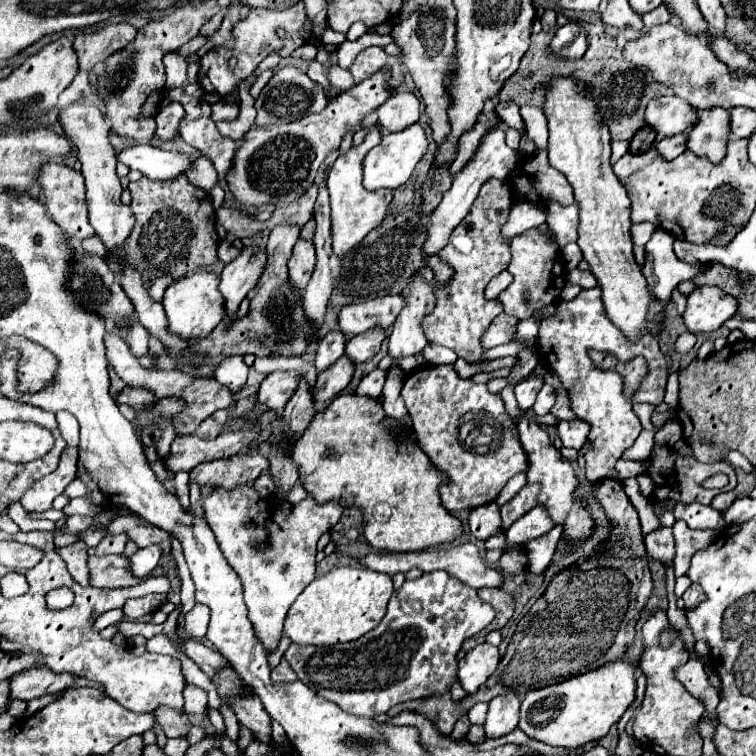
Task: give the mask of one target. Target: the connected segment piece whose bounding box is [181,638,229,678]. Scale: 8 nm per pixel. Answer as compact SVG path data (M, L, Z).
M183 638L181 642L183 642L185 654L187 654L209 678L215 678L215 674L219 674L225 666L229 666L229 660L227 660L225 656L221 656L221 652L203 646L199 640Z

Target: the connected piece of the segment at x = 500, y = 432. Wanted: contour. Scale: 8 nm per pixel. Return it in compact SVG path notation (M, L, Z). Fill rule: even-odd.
M453 364L421 366L411 372L405 378L401 396L407 402L421 448L425 448L435 466L449 474L451 484L441 486L441 496L451 512L493 502L515 474L529 470L529 458L519 442L519 434L509 432L513 420L501 396L491 394L485 384L459 378Z

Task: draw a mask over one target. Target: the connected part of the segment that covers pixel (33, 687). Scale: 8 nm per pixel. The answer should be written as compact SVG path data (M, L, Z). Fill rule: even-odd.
M35 666L29 670L23 670L19 674L13 674L9 680L11 696L19 700L35 700L45 694L57 694L75 684L79 676L71 672L53 672L47 666Z

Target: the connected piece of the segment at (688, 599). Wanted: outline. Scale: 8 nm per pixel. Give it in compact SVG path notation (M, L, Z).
M691 584L689 586L689 590L681 596L683 600L685 600L685 608L695 608L703 598L705 598L705 594L703 594L703 590L701 590L701 586L697 586L697 584Z

